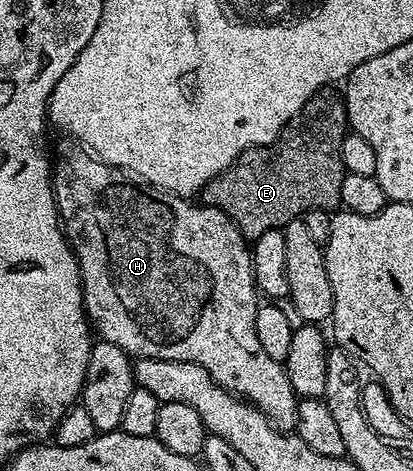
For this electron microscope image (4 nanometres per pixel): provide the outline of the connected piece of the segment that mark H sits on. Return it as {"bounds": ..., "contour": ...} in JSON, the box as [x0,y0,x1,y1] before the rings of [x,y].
{"bounds":[52,141,298,433],"contour":[[[67,141],[60,148],[55,148],[54,162],[52,164],[52,192],[56,198],[56,209],[60,214],[60,222],[64,228],[64,237],[68,240],[68,246],[71,247],[72,252],[76,254],[76,263],[80,267],[80,280],[82,281],[82,293],[84,294],[84,311],[88,315],[89,324],[94,328],[95,334],[99,336],[103,342],[113,343],[118,345],[118,349],[122,349],[126,354],[142,359],[165,359],[166,361],[182,361],[183,363],[193,363],[202,369],[206,369],[206,373],[210,373],[210,377],[215,381],[219,387],[224,387],[231,395],[239,395],[241,399],[245,399],[247,403],[257,407],[265,417],[273,423],[277,429],[285,433],[295,432],[296,422],[298,421],[298,396],[296,390],[290,385],[290,377],[285,371],[283,363],[274,361],[270,357],[266,357],[266,352],[262,350],[262,344],[258,342],[258,333],[254,329],[254,317],[256,316],[256,308],[258,306],[258,292],[256,289],[256,281],[252,278],[252,253],[249,244],[246,242],[240,230],[232,224],[232,220],[228,218],[224,212],[219,211],[216,207],[209,207],[207,205],[199,205],[195,207],[195,202],[189,201],[187,198],[171,195],[168,191],[161,191],[158,187],[153,187],[151,183],[145,183],[131,174],[125,173],[119,167],[110,167],[107,163],[101,163],[87,147],[75,142]]]}

